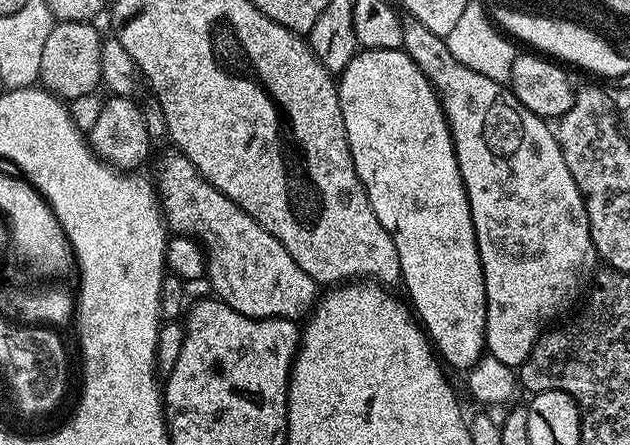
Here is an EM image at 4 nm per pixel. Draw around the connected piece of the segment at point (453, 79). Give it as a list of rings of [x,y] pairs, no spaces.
[[[413,21],[404,26],[401,50],[412,57],[438,92],[450,126],[484,273],[486,351],[504,365],[517,369],[530,356],[543,331],[555,322],[553,319],[568,310],[570,303],[576,302],[578,294],[582,290],[583,294],[595,278],[594,266],[599,266],[600,260],[592,245],[584,197],[576,181],[572,181],[568,165],[564,165],[564,153],[560,153],[558,137],[551,124],[524,109],[507,84],[492,81],[492,77],[484,77],[484,73],[456,61],[443,36]]]

